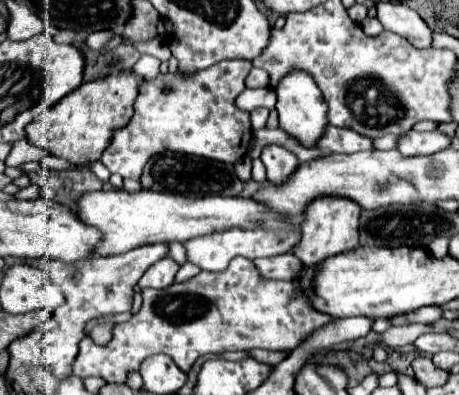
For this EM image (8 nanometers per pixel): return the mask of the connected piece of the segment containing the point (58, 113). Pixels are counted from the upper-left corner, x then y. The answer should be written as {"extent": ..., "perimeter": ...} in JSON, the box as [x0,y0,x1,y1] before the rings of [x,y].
{"extent":[27,70,141,168],"perimeter":[[[121,70],[119,74],[101,76],[73,90],[73,94],[61,98],[53,110],[45,112],[37,122],[27,126],[27,138],[31,144],[49,150],[53,156],[61,156],[73,162],[77,168],[87,166],[91,160],[99,160],[101,152],[111,142],[111,132],[121,128],[133,116],[133,104],[137,98],[141,78],[133,70]]]}

